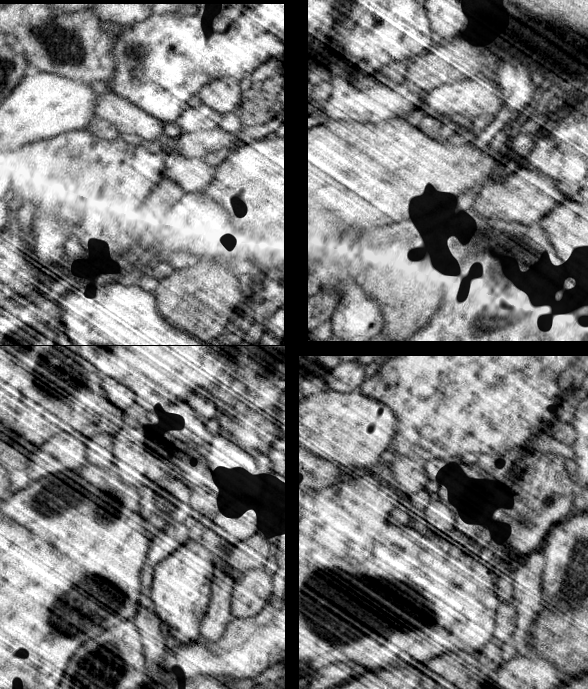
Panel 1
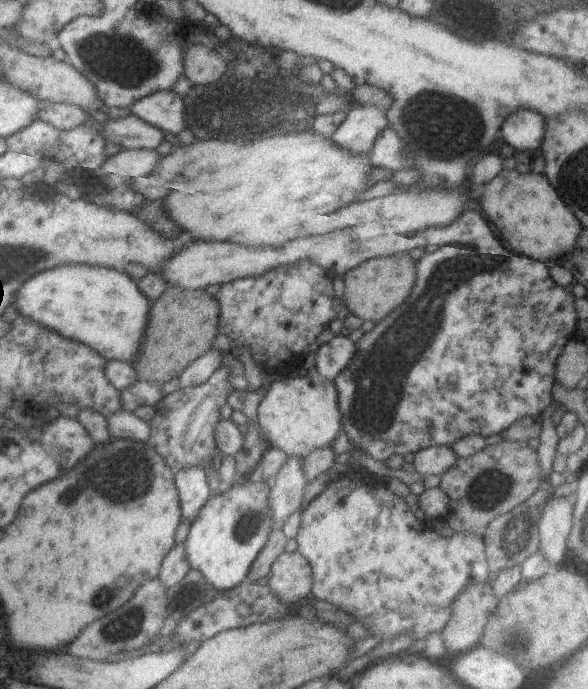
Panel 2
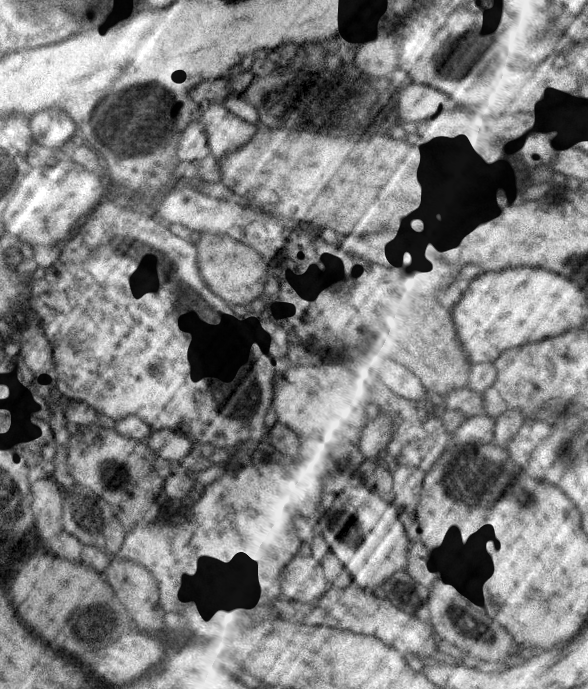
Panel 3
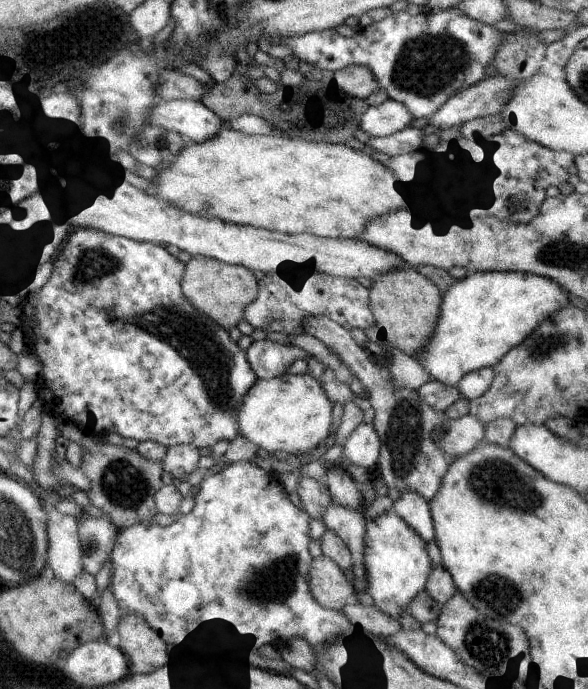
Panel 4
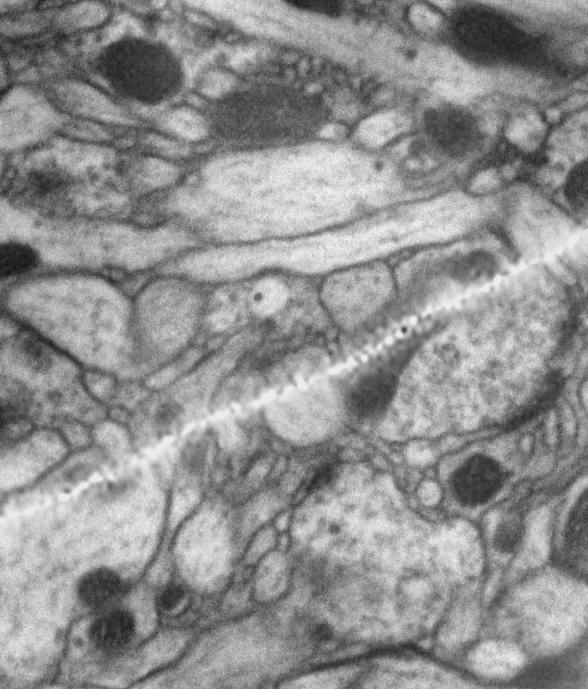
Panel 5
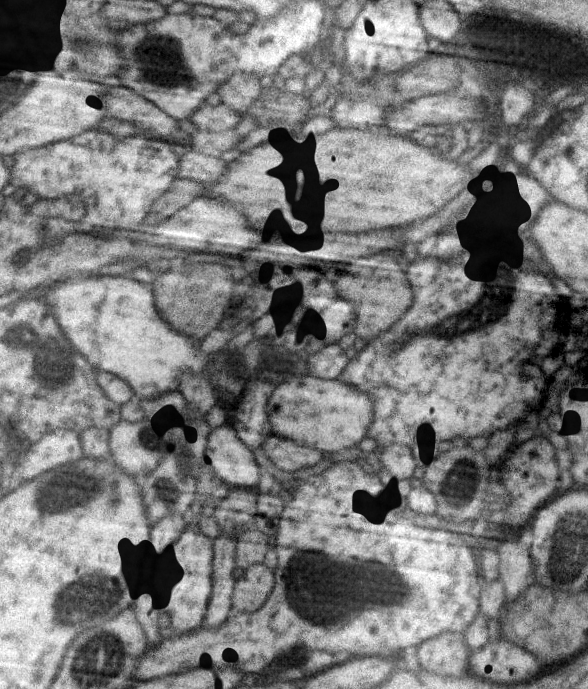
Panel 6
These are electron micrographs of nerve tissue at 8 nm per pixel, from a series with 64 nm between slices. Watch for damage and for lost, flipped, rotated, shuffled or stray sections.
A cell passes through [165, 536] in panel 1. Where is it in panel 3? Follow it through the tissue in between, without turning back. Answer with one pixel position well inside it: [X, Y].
[408, 480]

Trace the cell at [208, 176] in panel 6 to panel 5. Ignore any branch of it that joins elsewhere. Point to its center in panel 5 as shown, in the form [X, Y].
[155, 174]

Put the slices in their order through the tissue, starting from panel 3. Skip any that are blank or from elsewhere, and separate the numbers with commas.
3, 2, 5, 4, 6, 1

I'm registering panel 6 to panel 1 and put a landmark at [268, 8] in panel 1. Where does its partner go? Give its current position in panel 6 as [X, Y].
[289, 7]

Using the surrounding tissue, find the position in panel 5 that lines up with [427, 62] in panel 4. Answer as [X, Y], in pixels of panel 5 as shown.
[150, 67]

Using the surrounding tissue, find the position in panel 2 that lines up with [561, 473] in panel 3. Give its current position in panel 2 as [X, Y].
[37, 467]

